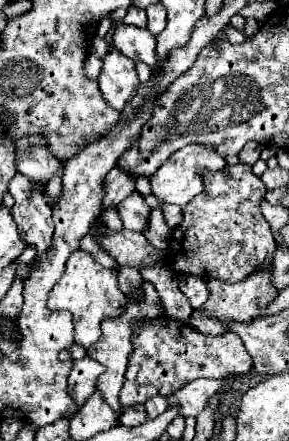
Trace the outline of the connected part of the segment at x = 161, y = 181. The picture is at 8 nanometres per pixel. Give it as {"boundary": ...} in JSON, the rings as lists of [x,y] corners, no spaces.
{"boundary":[[[188,145],[180,151],[176,151],[150,179],[150,187],[152,187],[152,195],[156,195],[158,201],[162,203],[176,203],[180,207],[184,207],[194,195],[202,193],[204,185],[202,185],[202,177],[200,177],[200,169],[208,169],[208,171],[220,171],[226,167],[224,157],[220,157],[214,149],[204,147],[204,145]]]}

